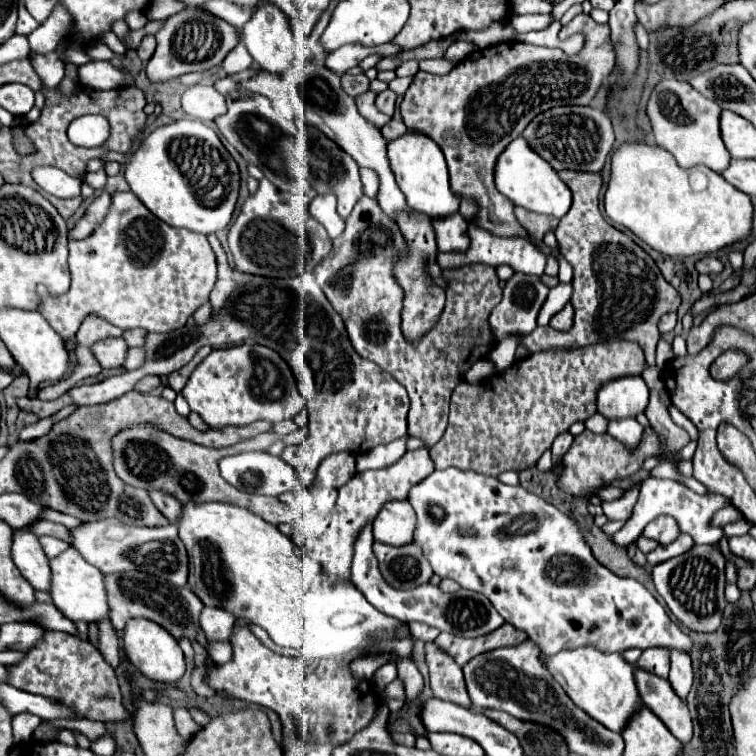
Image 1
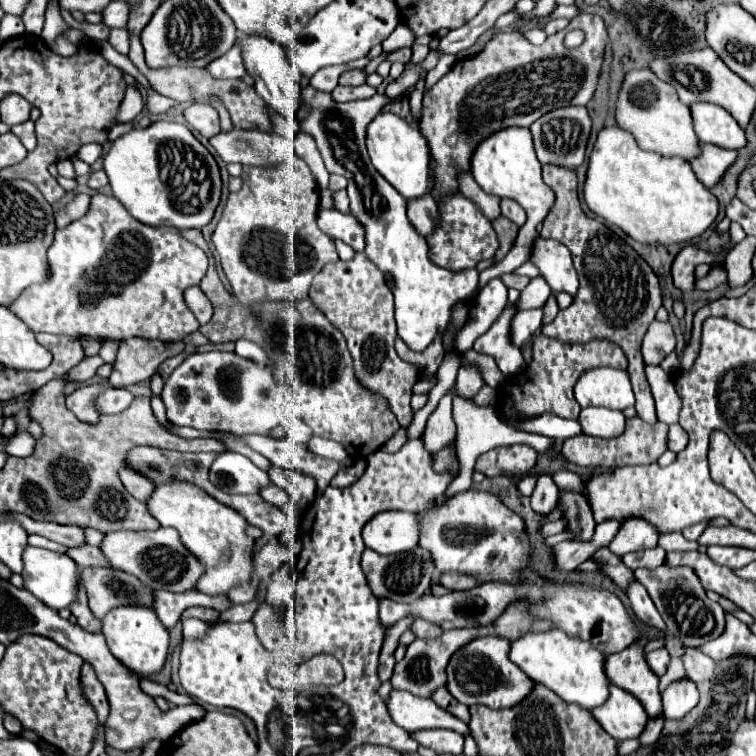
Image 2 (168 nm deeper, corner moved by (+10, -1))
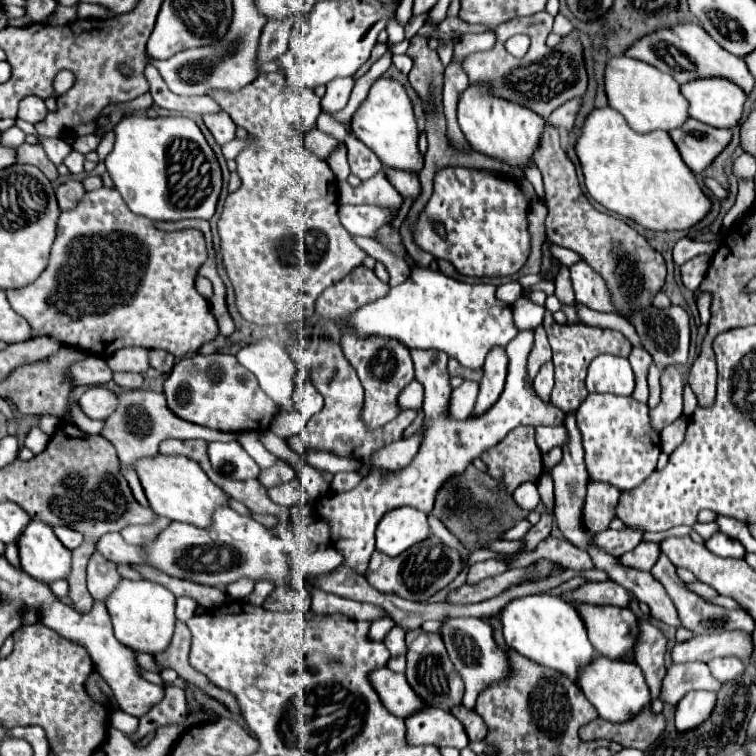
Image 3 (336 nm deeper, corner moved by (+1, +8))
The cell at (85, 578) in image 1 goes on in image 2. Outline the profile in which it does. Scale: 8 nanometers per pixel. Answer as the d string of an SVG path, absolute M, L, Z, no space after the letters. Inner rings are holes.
M27 546L23 552L23 586L41 602L47 606L61 610L67 608L75 602L77 596L77 580L79 580L79 570L77 564L67 556L67 554L57 554L45 548L35 548Z

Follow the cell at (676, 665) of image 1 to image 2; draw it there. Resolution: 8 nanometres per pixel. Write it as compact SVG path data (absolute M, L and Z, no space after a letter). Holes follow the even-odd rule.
M681 680L681 684L673 684L663 692L663 714L665 718L679 720L699 702L697 686L691 680Z

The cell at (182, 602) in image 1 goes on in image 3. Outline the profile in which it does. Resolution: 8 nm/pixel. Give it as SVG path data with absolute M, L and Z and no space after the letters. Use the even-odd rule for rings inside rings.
M94 553L88 563L88 591L96 601L106 601L114 587L122 581L118 565L106 561L100 553Z

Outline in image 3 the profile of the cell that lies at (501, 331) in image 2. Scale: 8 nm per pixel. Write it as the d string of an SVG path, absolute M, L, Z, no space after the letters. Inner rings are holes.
M494 347L490 355L486 355L484 363L484 377L480 381L480 393L478 401L474 407L474 415L484 413L488 407L492 407L506 383L506 373L508 373L508 359L506 359L506 349L504 347Z

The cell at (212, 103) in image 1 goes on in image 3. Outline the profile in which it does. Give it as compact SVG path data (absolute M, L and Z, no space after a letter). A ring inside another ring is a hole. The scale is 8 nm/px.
M218 111L218 113L206 113L202 115L206 127L210 129L210 133L214 135L214 139L224 145L228 143L230 139L234 139L234 121L230 119L230 115L226 115L226 111Z

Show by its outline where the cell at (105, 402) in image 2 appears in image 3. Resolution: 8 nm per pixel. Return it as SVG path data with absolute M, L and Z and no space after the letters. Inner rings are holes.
M106 385L88 387L88 391L80 397L82 411L90 419L108 419L118 403L118 393L108 389Z

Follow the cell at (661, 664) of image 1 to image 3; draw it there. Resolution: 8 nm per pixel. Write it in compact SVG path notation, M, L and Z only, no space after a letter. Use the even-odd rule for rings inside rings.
M724 631L716 635L696 635L690 641L676 643L670 651L674 663L708 661L714 657L734 655L748 663L754 653L754 639L748 631Z

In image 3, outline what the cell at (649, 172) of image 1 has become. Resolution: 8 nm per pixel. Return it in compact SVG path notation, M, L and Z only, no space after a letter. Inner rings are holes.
M612 107L594 109L578 137L578 159L590 197L652 231L684 231L700 223L712 209L712 199L686 167L666 131L636 133Z

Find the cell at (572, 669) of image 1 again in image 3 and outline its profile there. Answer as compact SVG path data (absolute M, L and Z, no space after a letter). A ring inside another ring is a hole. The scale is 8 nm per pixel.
M528 595L528 597L514 599L502 609L500 621L502 621L504 641L510 649L518 651L520 655L544 667L562 671L562 675L566 675L574 683L578 681L580 671L586 669L596 659L596 653L588 639L588 631L586 631L586 625L582 623L582 617L572 605L564 603L558 597Z

